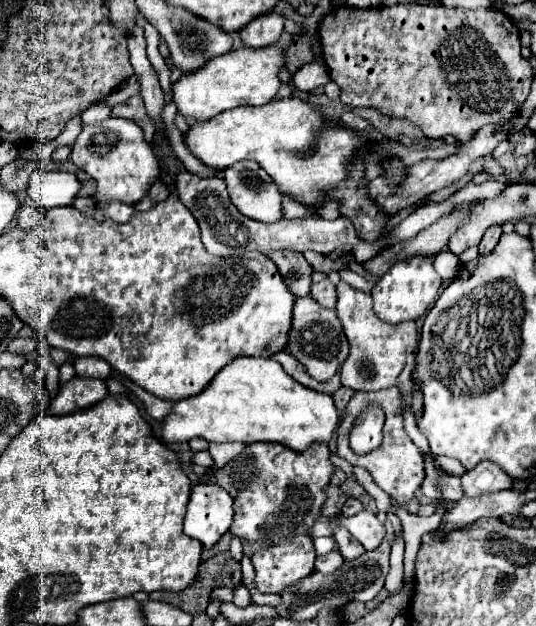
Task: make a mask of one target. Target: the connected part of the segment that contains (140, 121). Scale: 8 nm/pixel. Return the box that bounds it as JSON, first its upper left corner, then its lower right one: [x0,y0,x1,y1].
[112,95,156,141]

